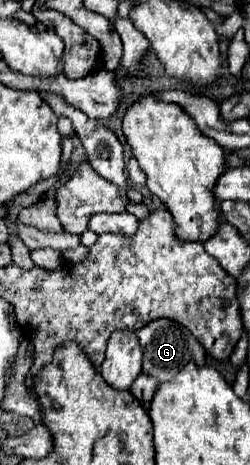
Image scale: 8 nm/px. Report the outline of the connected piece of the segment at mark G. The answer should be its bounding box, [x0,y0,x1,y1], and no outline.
[135,319,205,383]

